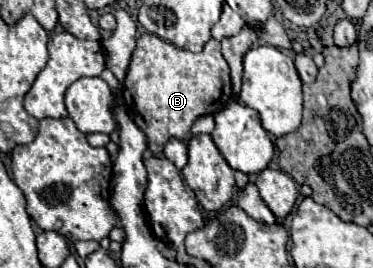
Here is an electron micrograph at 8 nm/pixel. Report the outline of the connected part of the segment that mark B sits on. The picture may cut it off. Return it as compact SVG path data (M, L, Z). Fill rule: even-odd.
M142 34L136 40L132 60L124 78L122 98L128 116L146 134L148 148L154 156L162 156L162 148L170 138L188 142L196 118L220 112L232 96L230 68L220 52L220 42L206 42L204 50L194 54L178 48L156 34Z

